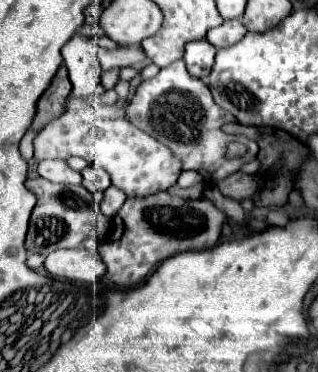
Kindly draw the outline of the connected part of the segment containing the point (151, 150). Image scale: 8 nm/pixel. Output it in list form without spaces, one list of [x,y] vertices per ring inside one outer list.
[[[74,35],[64,47],[62,47],[62,57],[64,63],[68,67],[70,73],[70,81],[72,81],[72,95],[68,97],[68,105],[66,111],[58,117],[52,119],[34,139],[34,159],[42,161],[42,159],[68,159],[68,157],[84,157],[90,165],[100,165],[108,171],[112,185],[116,185],[118,189],[122,189],[128,197],[148,197],[154,195],[158,191],[166,191],[168,187],[172,187],[178,177],[180,177],[180,169],[182,163],[178,163],[178,159],[174,159],[174,153],[160,143],[158,139],[154,139],[152,135],[140,131],[138,127],[134,127],[128,119],[126,119],[126,111],[124,107],[118,105],[102,105],[102,103],[92,103],[92,99],[98,99],[106,89],[102,85],[102,67],[98,61],[98,47],[92,39],[88,37],[78,37]]]

